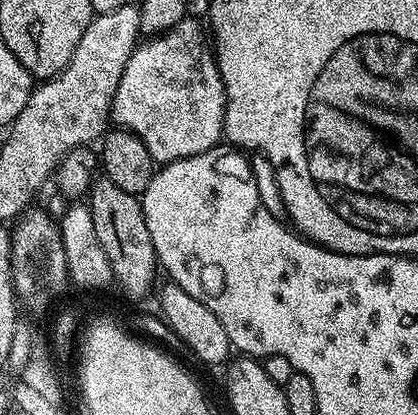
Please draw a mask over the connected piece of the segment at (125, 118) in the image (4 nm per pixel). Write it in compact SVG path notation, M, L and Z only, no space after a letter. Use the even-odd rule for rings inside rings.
M186 17L168 31L138 42L137 48L131 53L131 61L127 61L127 69L123 69L123 77L119 77L111 119L118 128L135 133L135 137L147 145L147 153L151 153L157 165L207 153L220 144L217 142L222 142L225 129L225 86L217 68L217 57L210 36L202 20Z

